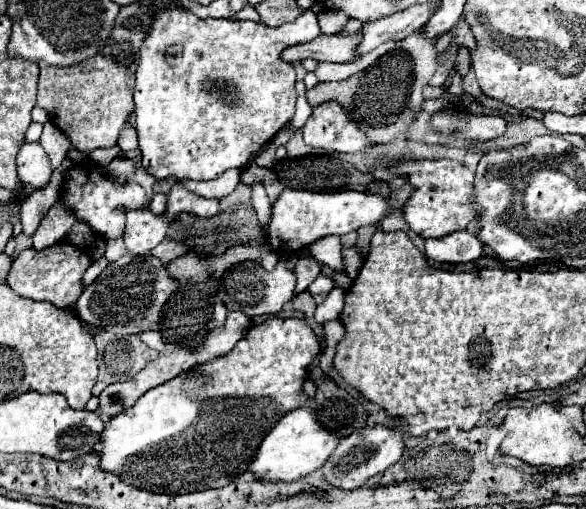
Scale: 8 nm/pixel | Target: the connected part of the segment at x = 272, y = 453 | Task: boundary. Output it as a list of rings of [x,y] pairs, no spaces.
[[[297,408],[285,414],[281,422],[277,422],[277,426],[265,434],[253,462],[249,464],[249,472],[253,472],[263,482],[295,482],[321,468],[337,444],[339,436],[321,428],[321,424],[317,424],[313,418],[313,410]]]

